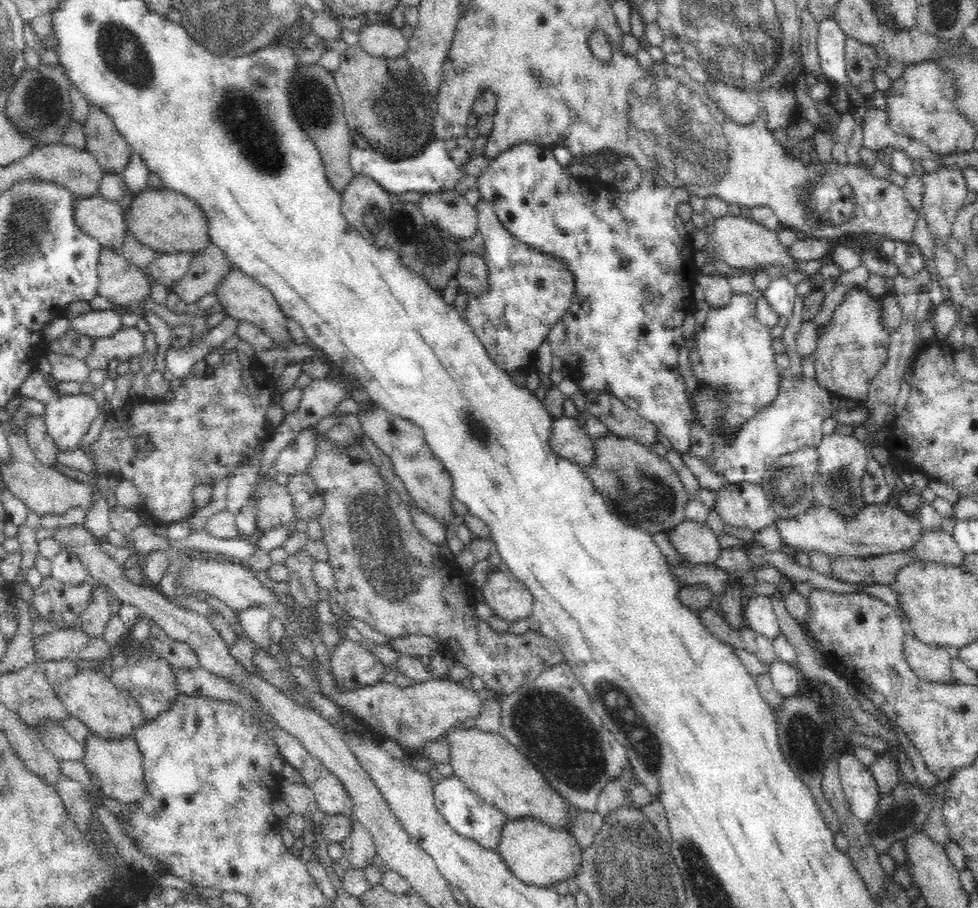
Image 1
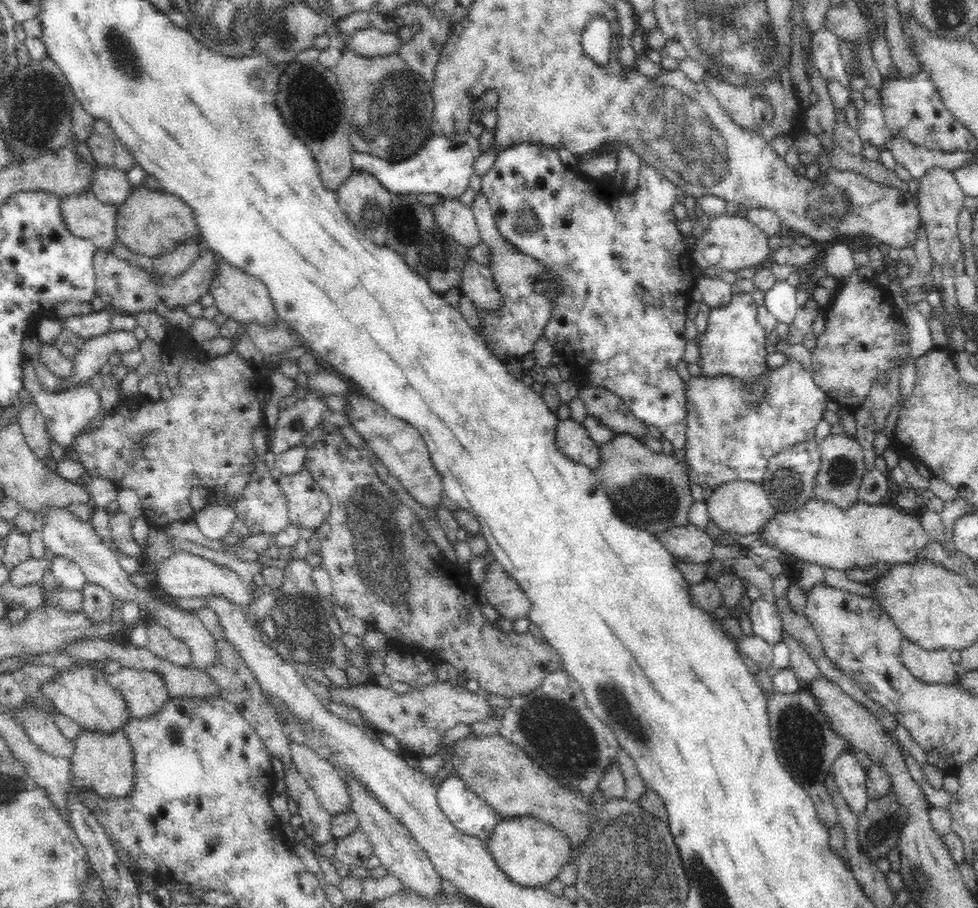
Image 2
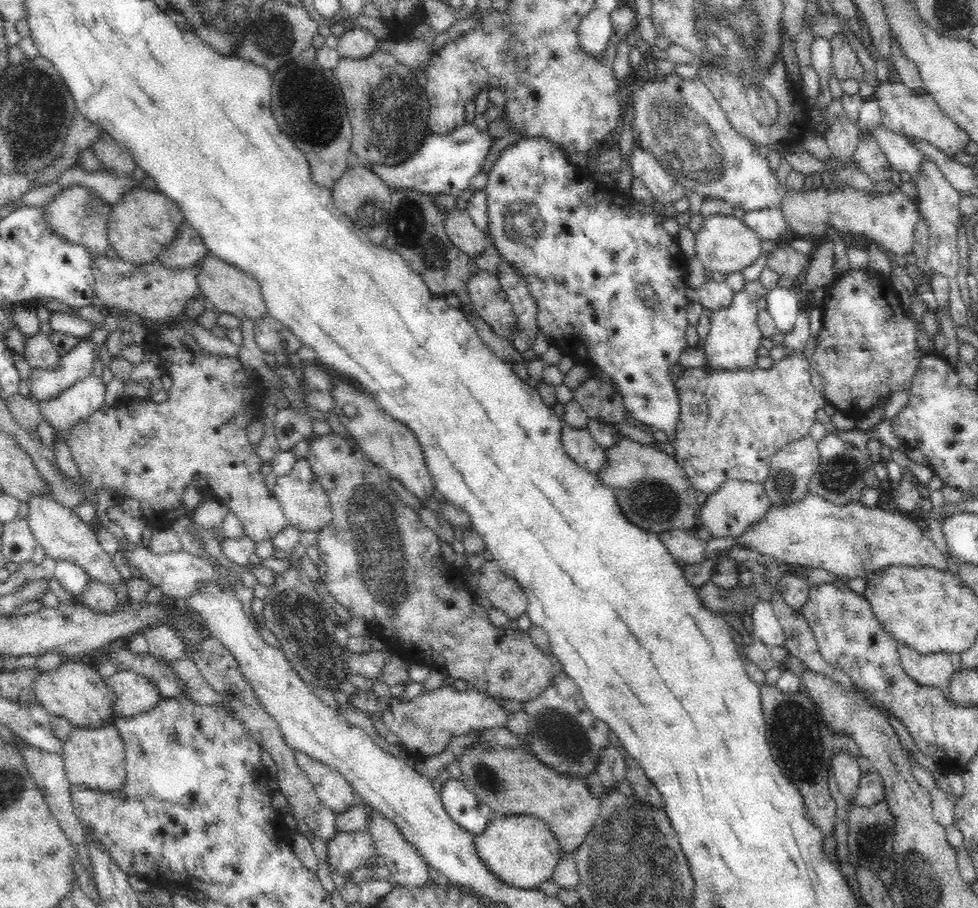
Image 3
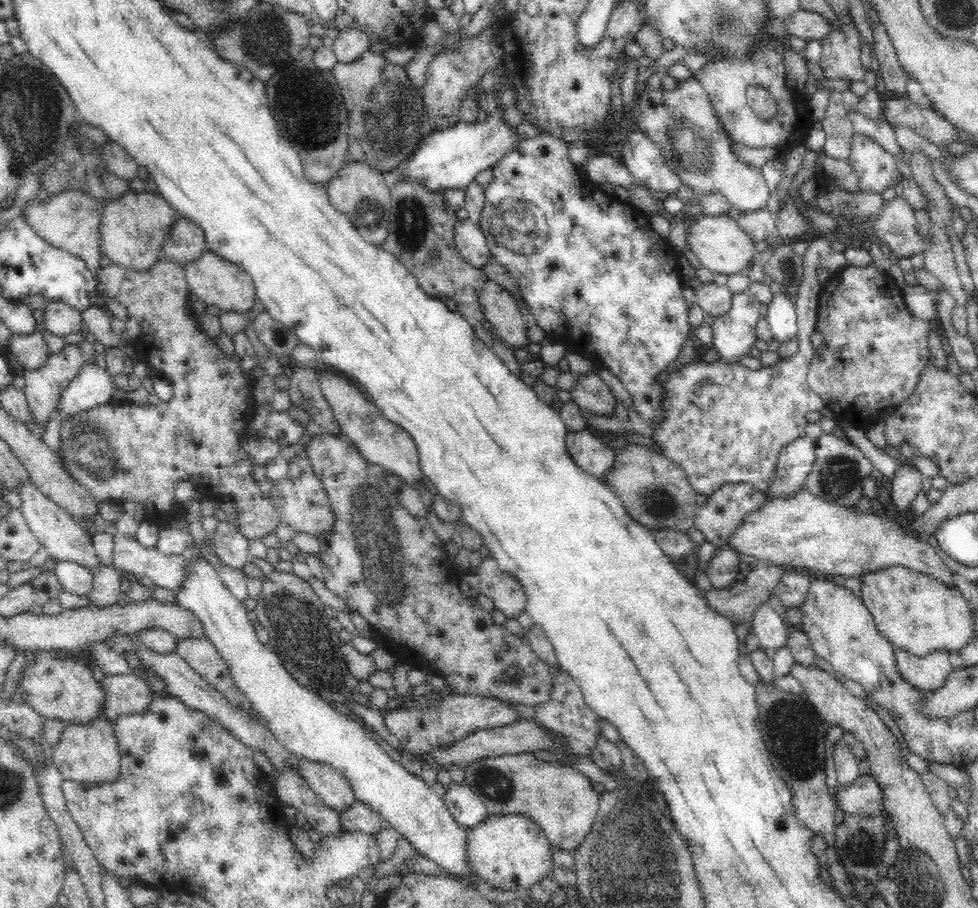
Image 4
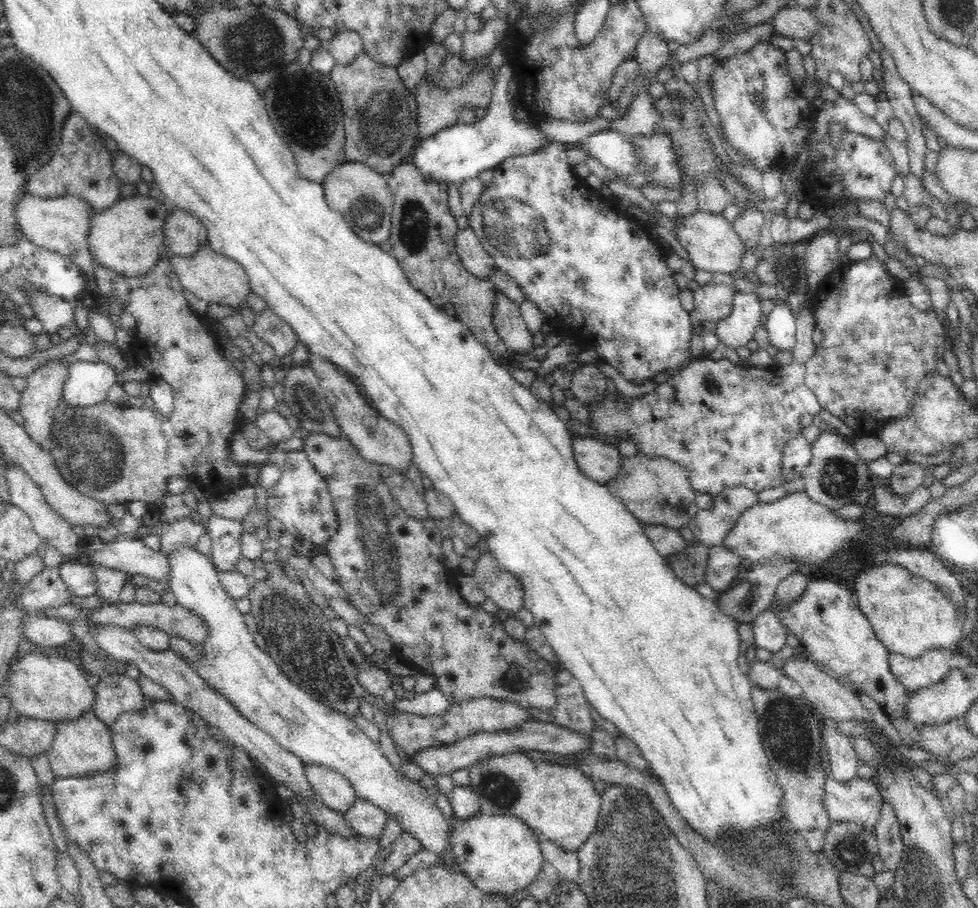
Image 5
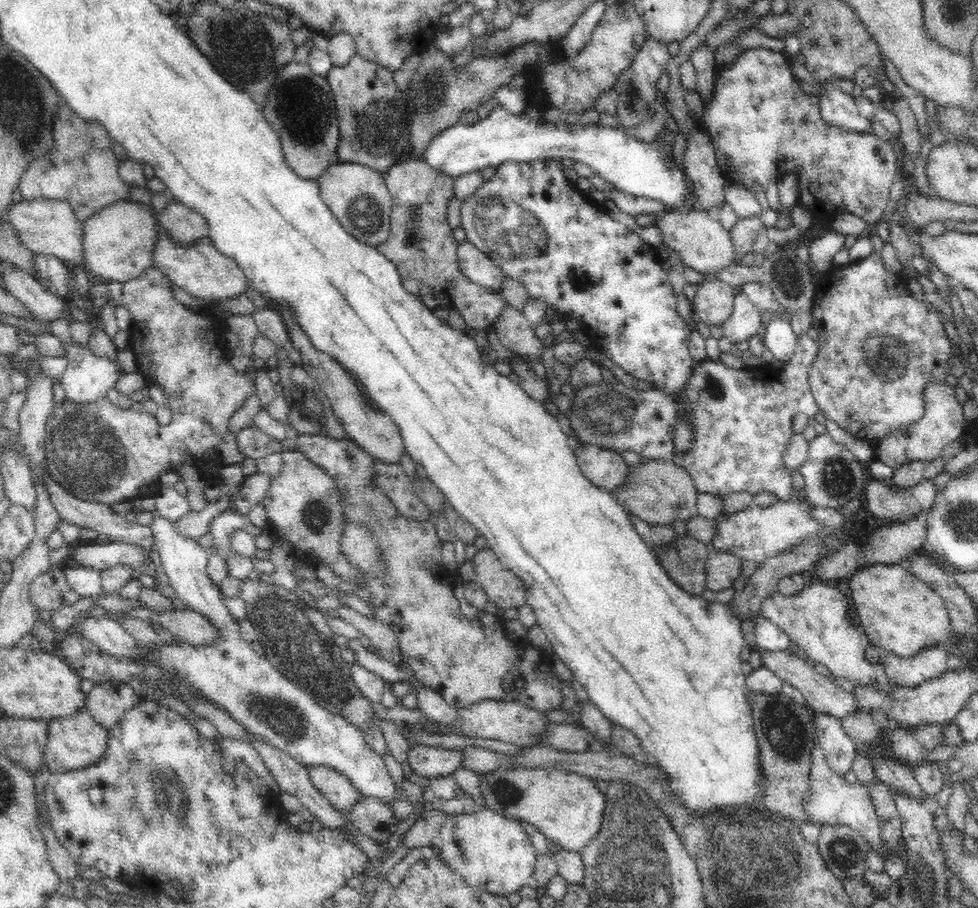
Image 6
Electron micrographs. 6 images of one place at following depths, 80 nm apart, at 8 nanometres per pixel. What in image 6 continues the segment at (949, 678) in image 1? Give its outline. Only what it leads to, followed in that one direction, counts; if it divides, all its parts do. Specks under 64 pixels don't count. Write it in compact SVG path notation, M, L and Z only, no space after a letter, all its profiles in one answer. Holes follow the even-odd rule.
M940 647L926 648L914 658L902 658L892 653L883 654L884 671L892 684L916 688L928 680L940 678L946 667L948 654Z

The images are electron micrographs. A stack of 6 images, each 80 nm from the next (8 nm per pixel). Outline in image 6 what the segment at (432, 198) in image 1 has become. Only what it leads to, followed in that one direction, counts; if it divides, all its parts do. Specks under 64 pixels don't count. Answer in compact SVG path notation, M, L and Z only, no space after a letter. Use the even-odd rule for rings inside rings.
M465 239L458 246L457 255L460 263L460 272L480 286L487 286L488 290L500 293L502 282L507 276L504 271L491 259L487 253L476 249Z

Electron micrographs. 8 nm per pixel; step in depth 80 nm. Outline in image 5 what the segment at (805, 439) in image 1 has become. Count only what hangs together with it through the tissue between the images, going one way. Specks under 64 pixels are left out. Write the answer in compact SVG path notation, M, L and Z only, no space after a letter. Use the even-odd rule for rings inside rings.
M829 233L806 242L806 255L802 258L806 302L798 308L795 318L797 329L796 344L792 350L793 359L792 362L786 363L784 368L740 368L740 365L734 366L726 357L721 360L694 358L688 366L684 366L677 374L644 396L630 397L619 392L606 392L606 400L602 404L598 404L596 408L588 408L590 420L587 421L587 426L594 428L598 434L612 438L616 436L620 443L632 443L644 454L668 458L681 464L690 476L692 488L713 497L734 486L745 486L754 492L760 492L765 488L778 488L783 485L781 461L784 447L801 434L800 416L818 414L821 410L816 395L807 387L807 362L817 348L812 341L812 332L816 324L816 292L826 276L844 264L838 261L838 243L838 236Z

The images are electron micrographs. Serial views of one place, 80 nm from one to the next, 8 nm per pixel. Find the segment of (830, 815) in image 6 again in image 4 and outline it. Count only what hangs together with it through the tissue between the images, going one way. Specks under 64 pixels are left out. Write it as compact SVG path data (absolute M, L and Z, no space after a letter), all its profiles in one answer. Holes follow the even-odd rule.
M871 775L856 778L850 787L838 786L832 800L846 815L861 814L870 818L883 811L883 793L879 783Z

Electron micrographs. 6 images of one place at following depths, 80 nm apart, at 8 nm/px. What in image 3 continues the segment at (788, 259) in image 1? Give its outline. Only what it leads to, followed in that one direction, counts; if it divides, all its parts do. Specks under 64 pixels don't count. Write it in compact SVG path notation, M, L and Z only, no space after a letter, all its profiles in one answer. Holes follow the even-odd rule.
M716 215L704 218L704 225L695 234L696 237L696 257L698 257L705 269L712 272L730 274L732 272L742 272L746 266L750 266L760 256L762 244L760 236L756 231L744 224L742 219L733 215Z

